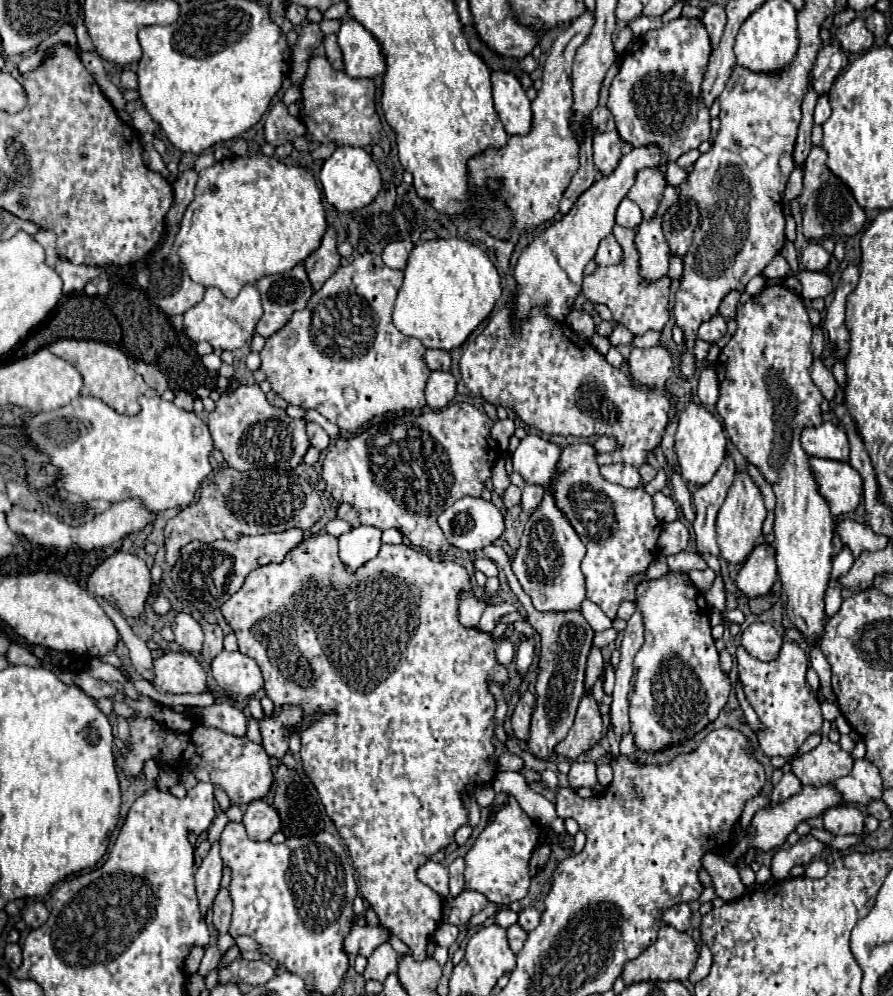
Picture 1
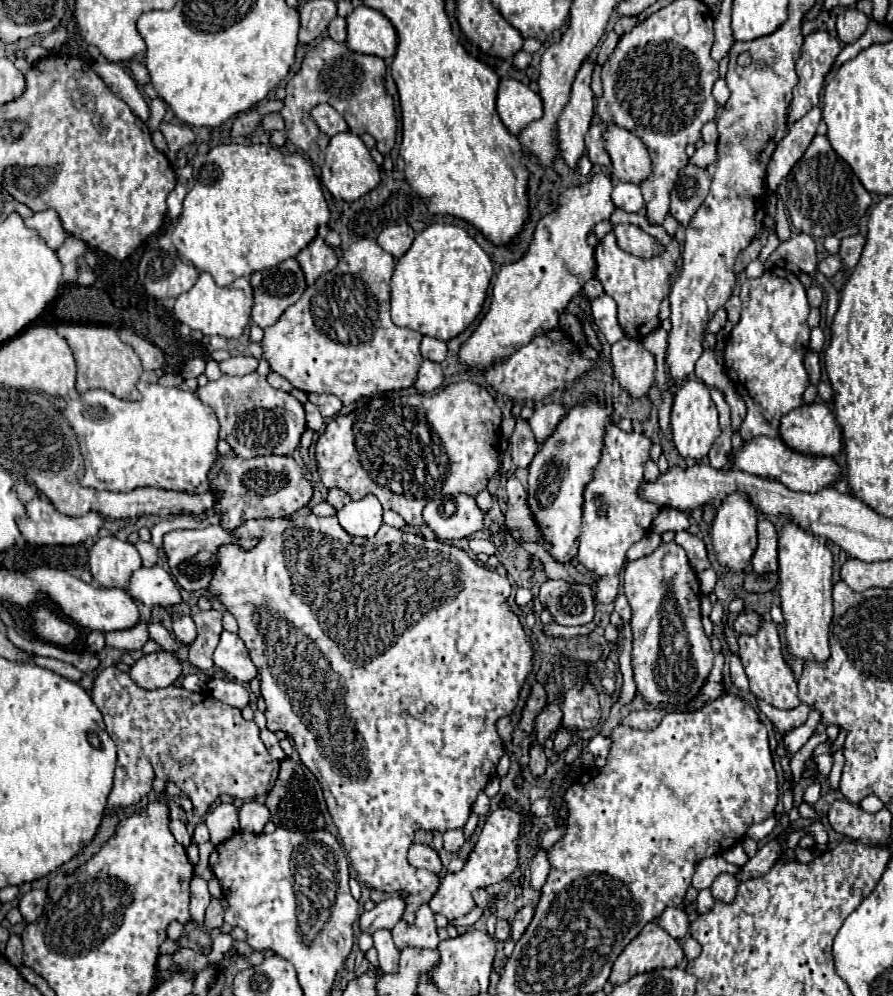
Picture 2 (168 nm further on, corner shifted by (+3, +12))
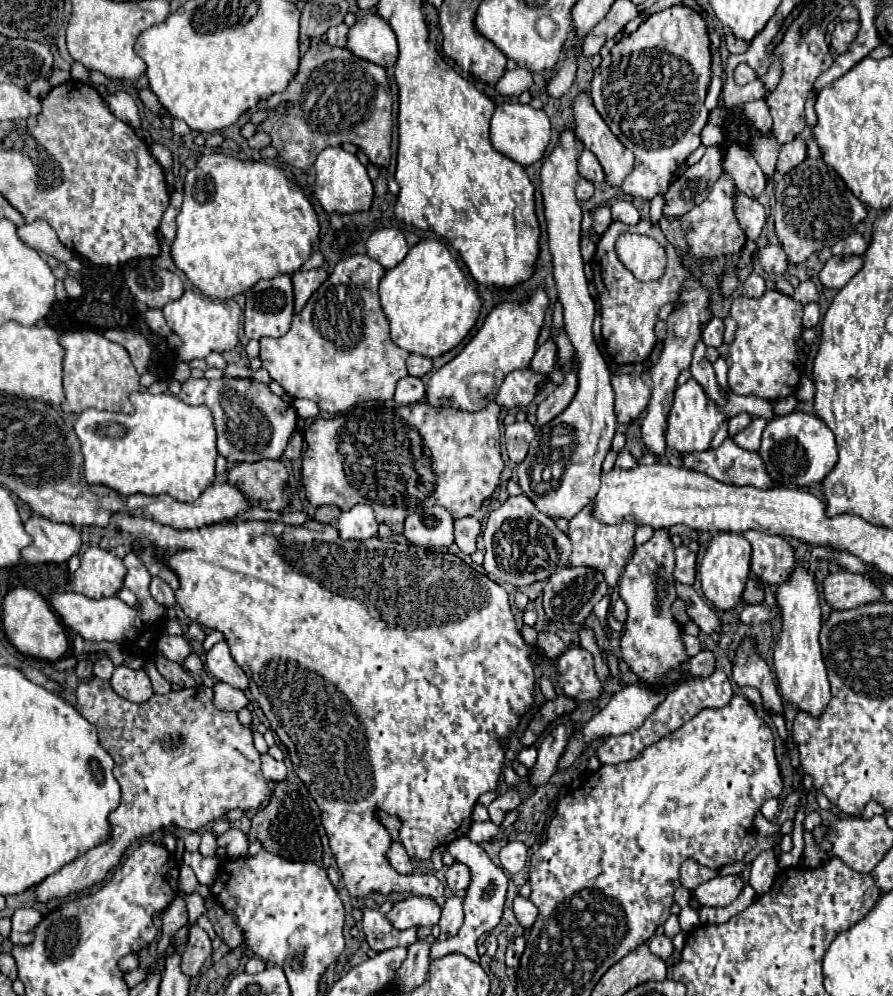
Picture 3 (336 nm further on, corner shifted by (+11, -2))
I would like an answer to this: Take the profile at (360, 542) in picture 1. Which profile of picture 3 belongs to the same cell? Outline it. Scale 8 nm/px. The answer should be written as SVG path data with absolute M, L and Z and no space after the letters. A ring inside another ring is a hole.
M355 505L353 509L341 513L337 519L337 531L341 539L371 539L377 537L377 519L369 505Z

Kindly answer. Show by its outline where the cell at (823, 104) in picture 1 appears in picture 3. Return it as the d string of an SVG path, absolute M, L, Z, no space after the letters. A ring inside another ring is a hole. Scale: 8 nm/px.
M795 137L791 143L783 143L779 147L779 157L777 157L777 173L789 173L793 167L797 167L803 159L807 157L807 145L801 137Z

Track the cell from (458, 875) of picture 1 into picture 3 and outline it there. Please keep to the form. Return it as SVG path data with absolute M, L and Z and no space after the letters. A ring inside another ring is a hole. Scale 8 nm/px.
M455 861L455 863L447 869L445 879L447 879L447 887L449 887L449 889L453 889L453 891L463 891L463 889L469 887L469 867Z

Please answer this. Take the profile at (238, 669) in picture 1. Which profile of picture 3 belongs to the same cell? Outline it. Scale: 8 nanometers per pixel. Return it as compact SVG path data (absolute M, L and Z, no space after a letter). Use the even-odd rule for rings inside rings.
M225 641L215 643L207 653L205 653L205 669L223 683L229 683L231 687L237 687L241 691L247 689L249 679L245 671L233 661L229 655L229 645Z

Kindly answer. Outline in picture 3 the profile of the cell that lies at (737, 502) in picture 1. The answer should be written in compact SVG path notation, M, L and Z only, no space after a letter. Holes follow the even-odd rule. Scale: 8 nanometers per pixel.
M717 533L701 561L699 575L701 575L701 587L705 597L717 607L717 609L733 609L741 601L741 593L745 589L747 577L749 577L749 559L751 559L751 543L739 535L739 533Z

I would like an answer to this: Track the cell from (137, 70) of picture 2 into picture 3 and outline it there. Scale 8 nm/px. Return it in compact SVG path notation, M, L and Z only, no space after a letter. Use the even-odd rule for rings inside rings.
M141 89L141 91L139 91L139 99L141 99L141 101L143 101L143 105L145 105L149 111L153 111L155 115L163 113L163 107L159 105L157 97L155 97L149 89Z

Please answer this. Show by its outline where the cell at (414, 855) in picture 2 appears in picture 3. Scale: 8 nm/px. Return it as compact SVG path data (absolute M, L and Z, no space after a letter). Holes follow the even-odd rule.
M393 843L389 853L387 853L387 859L389 863L393 865L393 869L397 873L413 873L413 863L411 863L411 857L407 855L405 847L401 843Z

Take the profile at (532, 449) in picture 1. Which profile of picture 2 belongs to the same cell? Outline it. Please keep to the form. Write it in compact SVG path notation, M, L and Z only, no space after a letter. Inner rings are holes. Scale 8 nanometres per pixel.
M547 403L535 409L533 417L529 419L529 425L537 437L537 443L545 441L545 437L553 433L553 425L557 425L557 421L561 421L563 415L565 415L565 407L561 403Z

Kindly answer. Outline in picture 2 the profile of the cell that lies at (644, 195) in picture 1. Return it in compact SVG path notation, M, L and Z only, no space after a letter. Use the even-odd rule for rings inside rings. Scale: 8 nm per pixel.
M607 123L603 131L605 149L611 157L613 179L641 183L651 173L651 157L645 145L629 131L615 123Z

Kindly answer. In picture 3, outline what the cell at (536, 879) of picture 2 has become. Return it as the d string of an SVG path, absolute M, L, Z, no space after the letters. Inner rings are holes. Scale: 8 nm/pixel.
M517 895L515 901L513 901L513 911L515 911L515 915L517 915L517 921L519 921L525 929L529 929L529 927L535 923L535 919L537 919L537 907L533 905L533 901L531 901L529 897Z

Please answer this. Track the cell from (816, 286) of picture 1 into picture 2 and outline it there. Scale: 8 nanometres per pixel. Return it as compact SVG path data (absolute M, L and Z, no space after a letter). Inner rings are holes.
M829 255L825 257L821 263L819 263L819 271L825 275L825 277L833 277L835 273L839 273L843 269L843 261L839 255Z

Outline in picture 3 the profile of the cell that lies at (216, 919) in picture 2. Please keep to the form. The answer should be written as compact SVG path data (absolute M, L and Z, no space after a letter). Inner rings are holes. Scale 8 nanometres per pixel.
M193 925L191 933L189 933L187 949L183 953L183 963L181 963L183 973L187 973L189 977L195 977L209 955L211 955L211 937L209 937L209 933L205 929Z

